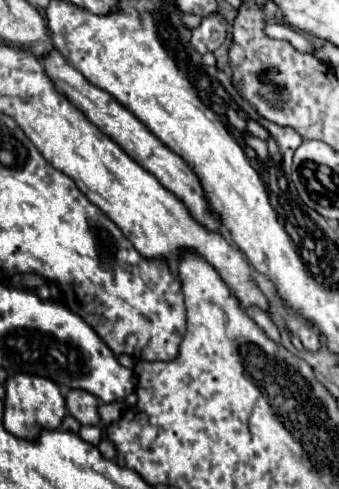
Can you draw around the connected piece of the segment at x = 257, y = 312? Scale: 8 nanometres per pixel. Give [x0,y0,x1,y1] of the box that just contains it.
[247,307,279,343]

